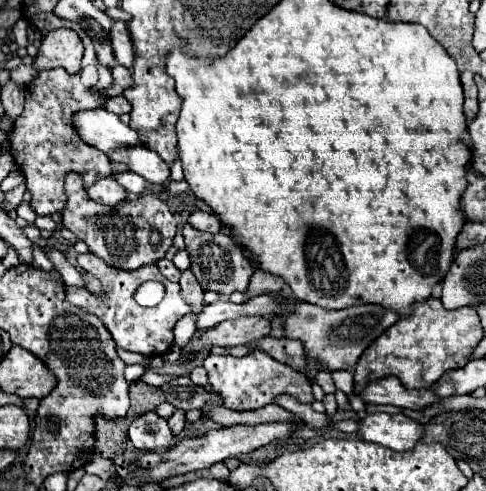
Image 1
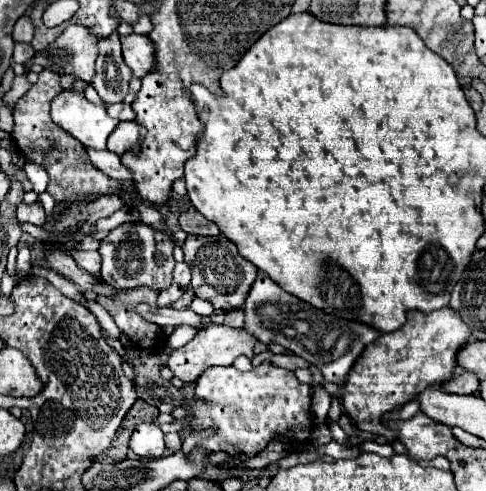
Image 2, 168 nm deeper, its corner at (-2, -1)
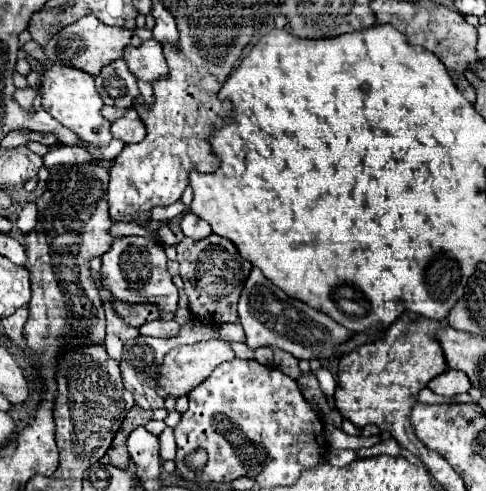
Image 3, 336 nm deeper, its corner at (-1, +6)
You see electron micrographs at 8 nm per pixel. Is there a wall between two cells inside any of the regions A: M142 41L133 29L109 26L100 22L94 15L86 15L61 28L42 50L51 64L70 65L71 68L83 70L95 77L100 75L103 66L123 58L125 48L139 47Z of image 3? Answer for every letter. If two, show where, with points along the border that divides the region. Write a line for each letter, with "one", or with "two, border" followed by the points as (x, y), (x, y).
A: one

